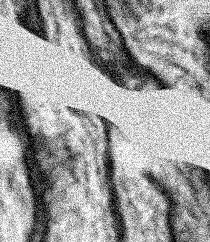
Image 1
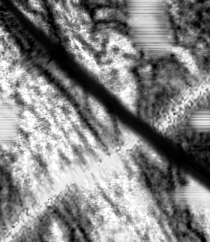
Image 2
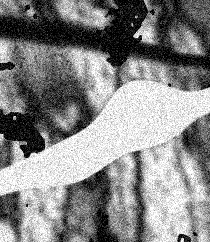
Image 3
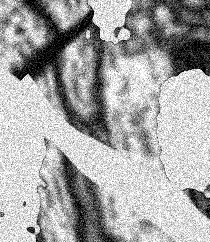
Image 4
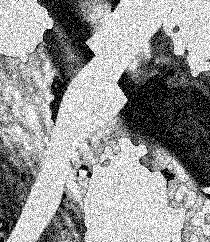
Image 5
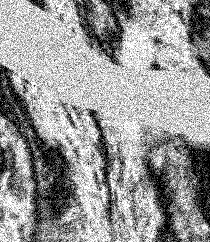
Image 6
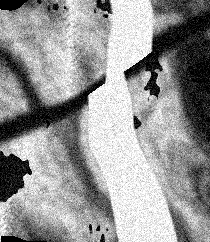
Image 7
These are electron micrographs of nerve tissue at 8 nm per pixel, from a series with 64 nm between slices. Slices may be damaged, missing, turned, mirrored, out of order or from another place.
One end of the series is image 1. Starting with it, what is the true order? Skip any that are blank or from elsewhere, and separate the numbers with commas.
1, 6, 3, 4, 7, 5, 2

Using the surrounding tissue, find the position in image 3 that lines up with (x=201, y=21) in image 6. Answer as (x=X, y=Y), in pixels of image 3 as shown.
(x=176, y=31)

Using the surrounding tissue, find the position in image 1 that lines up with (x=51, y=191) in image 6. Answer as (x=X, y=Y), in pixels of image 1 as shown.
(x=49, y=194)

